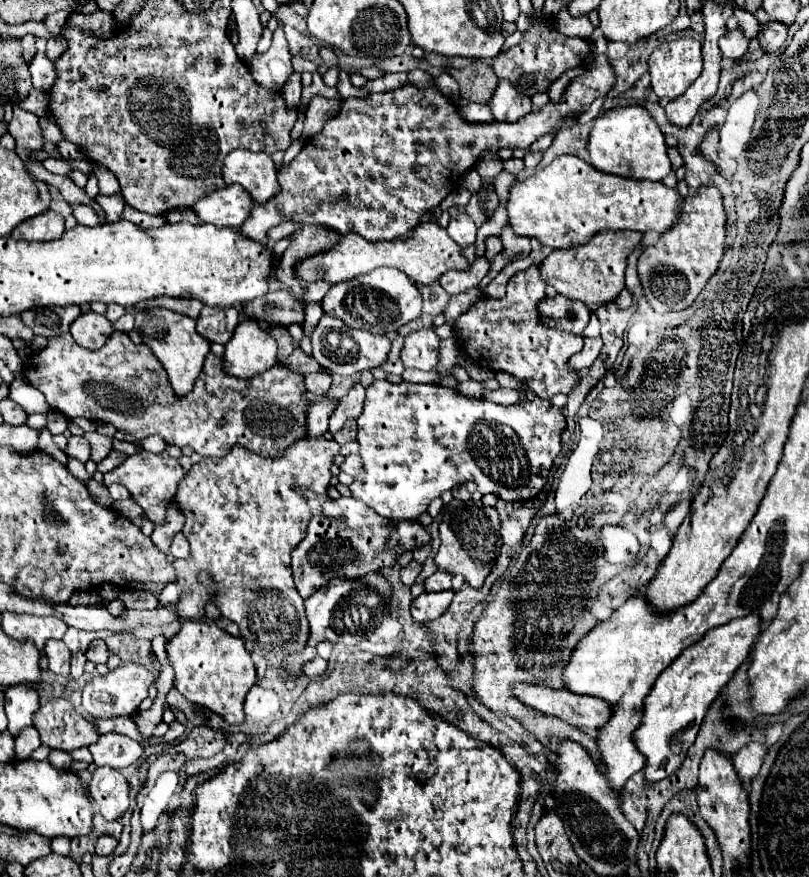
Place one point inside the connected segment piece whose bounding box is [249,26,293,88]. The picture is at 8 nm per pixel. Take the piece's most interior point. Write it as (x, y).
(273, 68)

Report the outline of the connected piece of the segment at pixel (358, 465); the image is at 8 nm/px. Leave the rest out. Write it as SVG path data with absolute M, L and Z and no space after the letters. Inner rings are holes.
M350 455L347 460L341 464L341 472L347 472L351 474L353 478L357 478L361 472L363 472L363 464L361 462L360 455Z

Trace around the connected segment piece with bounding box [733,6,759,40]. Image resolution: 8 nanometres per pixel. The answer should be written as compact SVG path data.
M735 6L733 8L733 12L735 12L735 16L737 16L737 20L739 20L739 28L741 30L745 30L745 34L749 36L749 40L759 32L757 28L759 28L759 22L757 22L757 18L755 18L755 14L751 14L751 12L747 12L747 10L743 10L743 8L739 8L739 6Z

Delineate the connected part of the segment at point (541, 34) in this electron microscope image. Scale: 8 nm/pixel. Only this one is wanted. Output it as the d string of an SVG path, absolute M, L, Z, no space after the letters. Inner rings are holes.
M535 24L527 30L525 38L515 48L511 48L507 54L515 54L513 58L517 58L517 60L507 60L507 58L501 60L501 54L497 54L493 58L495 74L499 78L511 80L519 92L533 96L537 92L545 92L565 70L579 66L583 62L583 58L589 54L589 46L587 46L587 40L583 40L583 38L561 36L553 30L545 30L543 24ZM539 42L555 42L555 44L539 44Z

